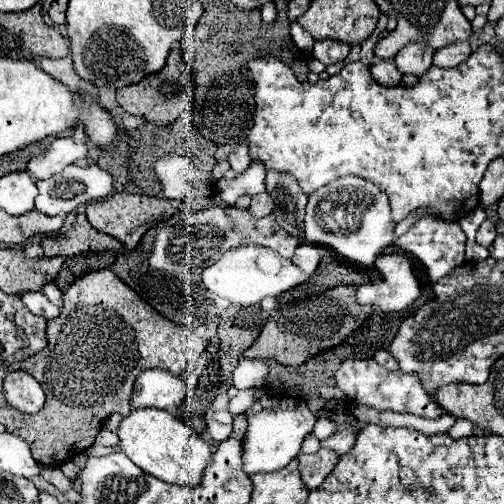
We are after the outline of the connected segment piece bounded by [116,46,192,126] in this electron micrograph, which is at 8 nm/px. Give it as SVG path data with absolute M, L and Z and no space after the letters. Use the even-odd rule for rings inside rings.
M176 46L176 48L172 48L172 52L170 52L170 56L166 60L166 66L160 72L146 76L138 84L118 88L116 90L116 102L128 114L142 116L148 122L154 122L154 124L162 126L162 124L174 122L180 116L180 112L192 108L192 94L190 94L192 82L190 82L190 78L192 78L190 66L186 62L182 62L182 48Z

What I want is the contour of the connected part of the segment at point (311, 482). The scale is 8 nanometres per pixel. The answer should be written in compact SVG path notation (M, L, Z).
M320 448L316 454L300 454L298 456L298 470L302 476L302 482L306 484L308 490L312 490L314 486L318 486L328 472L334 468L338 456L330 450Z

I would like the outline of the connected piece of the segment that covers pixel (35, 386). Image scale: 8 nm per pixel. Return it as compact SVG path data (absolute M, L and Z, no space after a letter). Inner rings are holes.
M14 370L6 374L4 396L12 408L26 414L40 412L46 402L46 394L40 382L26 370Z

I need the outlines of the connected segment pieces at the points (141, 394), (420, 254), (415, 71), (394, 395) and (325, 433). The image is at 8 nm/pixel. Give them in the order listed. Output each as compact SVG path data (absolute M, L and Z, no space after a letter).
M152 368L138 376L132 394L132 408L178 406L184 400L186 392L188 386L180 376L170 374L168 370L162 368Z
M440 218L418 220L406 234L396 238L394 246L412 254L414 258L418 258L422 262L422 266L426 268L430 282L440 280L442 276L454 272L462 262L466 262L466 256L464 256L466 234L462 232L458 222L446 222L446 220L440 220Z
M410 44L406 48L402 48L402 52L398 52L398 56L394 58L396 68L400 74L412 74L412 76L422 76L430 70L432 66L432 56L434 50L426 44Z
M350 360L342 362L334 374L336 386L346 394L346 400L352 404L364 404L376 410L392 410L392 412L408 412L422 418L440 418L448 414L442 410L436 400L422 388L418 374L404 374L400 370L386 370L376 360Z
M329 417L317 419L313 431L314 435L320 440L325 440L335 432L336 423Z

